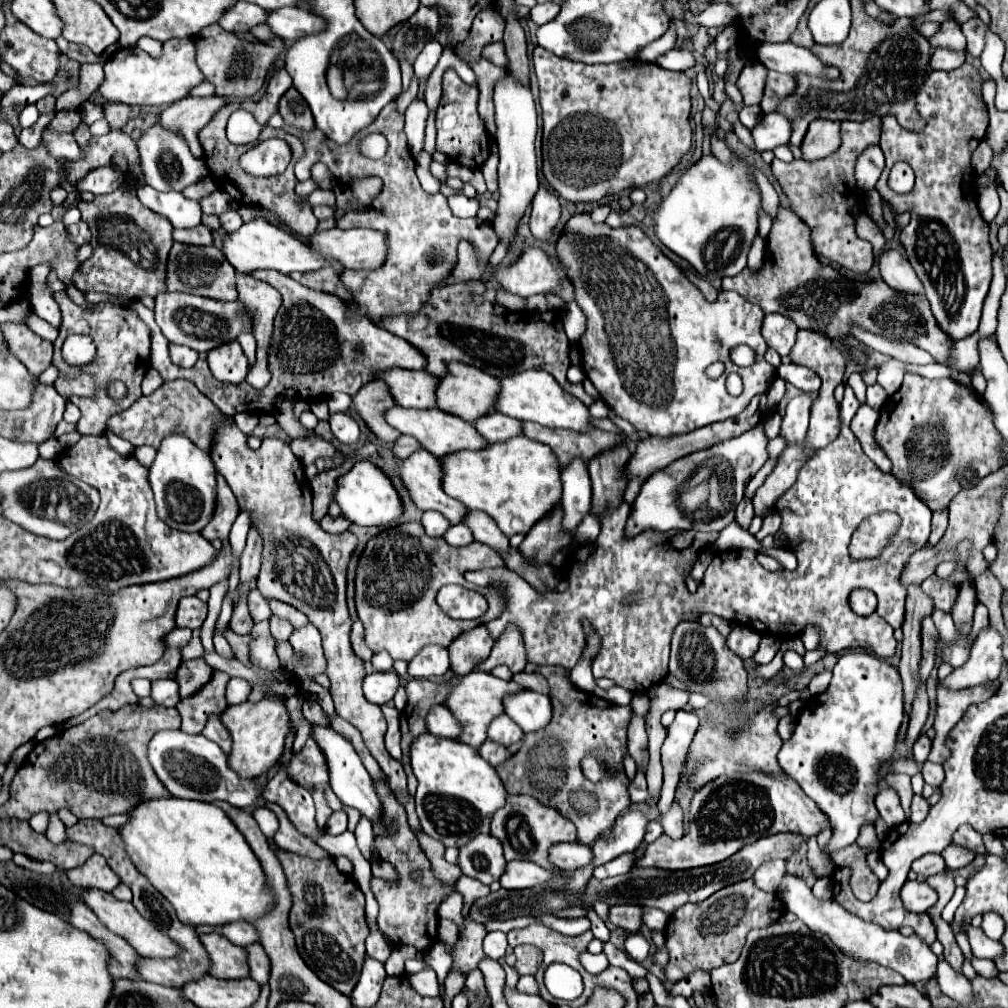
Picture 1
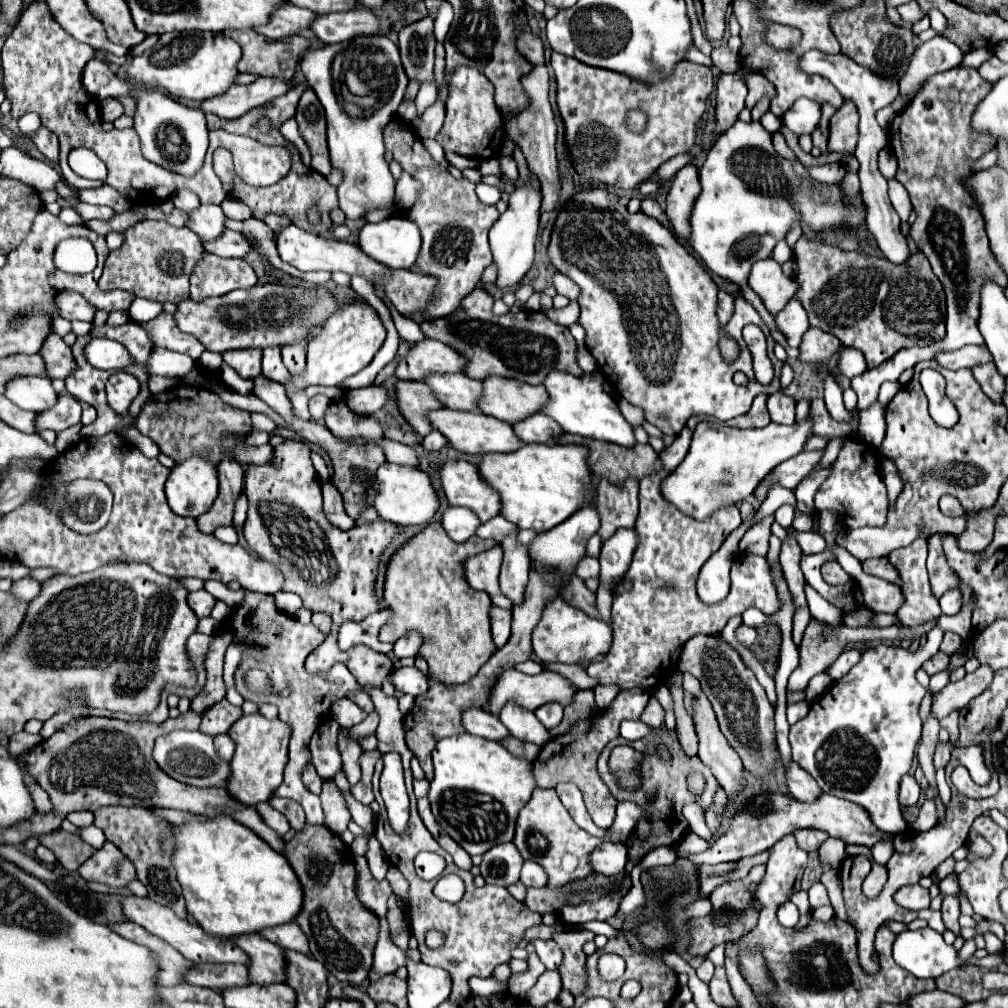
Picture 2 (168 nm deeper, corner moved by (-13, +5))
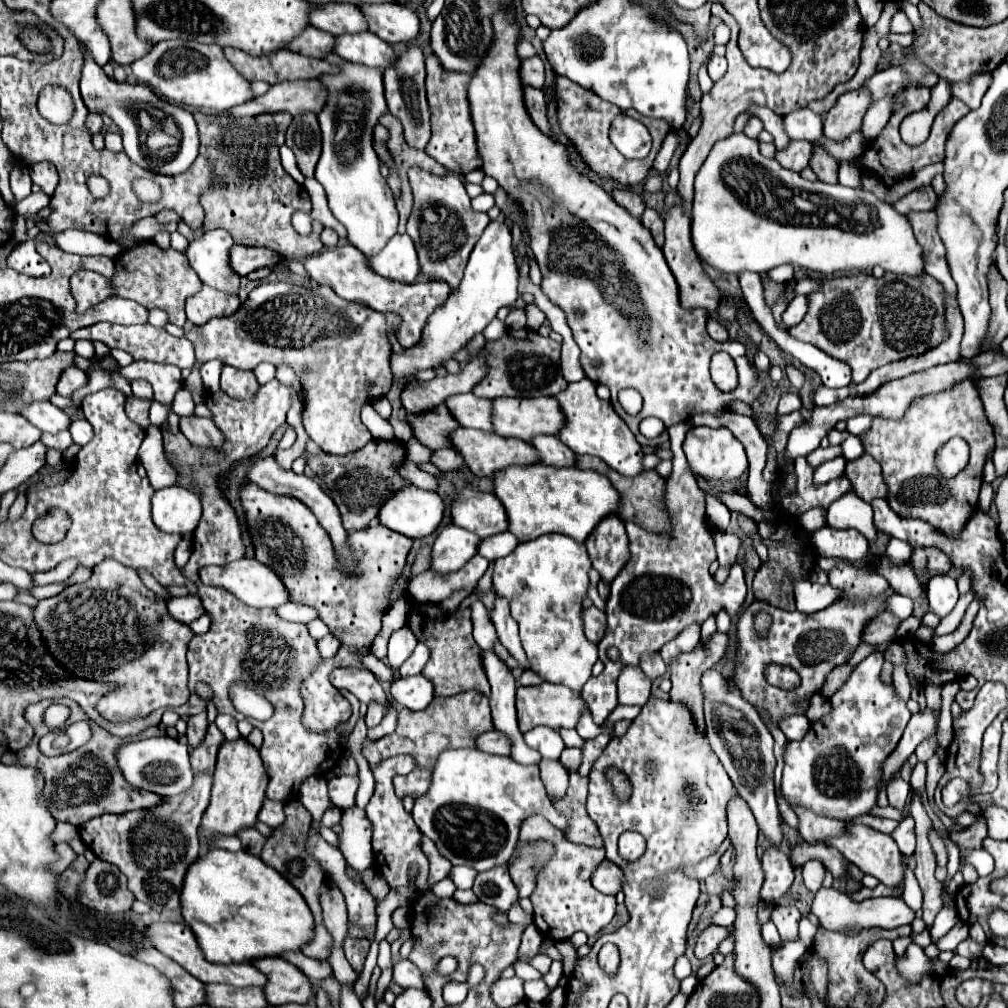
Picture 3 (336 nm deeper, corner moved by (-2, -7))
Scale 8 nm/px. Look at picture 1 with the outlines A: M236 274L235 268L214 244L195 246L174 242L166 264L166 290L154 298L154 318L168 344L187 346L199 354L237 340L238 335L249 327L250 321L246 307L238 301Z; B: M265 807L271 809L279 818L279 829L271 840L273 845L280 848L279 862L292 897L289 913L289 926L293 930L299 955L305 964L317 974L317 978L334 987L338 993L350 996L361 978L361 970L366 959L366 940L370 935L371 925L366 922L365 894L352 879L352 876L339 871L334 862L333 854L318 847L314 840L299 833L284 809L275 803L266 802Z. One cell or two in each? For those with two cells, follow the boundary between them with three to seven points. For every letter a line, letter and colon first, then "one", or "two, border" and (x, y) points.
A: two, border (165, 290), (181, 291), (219, 300), (237, 301)
B: two, border (280, 850), (288, 850), (313, 859), (333, 859)

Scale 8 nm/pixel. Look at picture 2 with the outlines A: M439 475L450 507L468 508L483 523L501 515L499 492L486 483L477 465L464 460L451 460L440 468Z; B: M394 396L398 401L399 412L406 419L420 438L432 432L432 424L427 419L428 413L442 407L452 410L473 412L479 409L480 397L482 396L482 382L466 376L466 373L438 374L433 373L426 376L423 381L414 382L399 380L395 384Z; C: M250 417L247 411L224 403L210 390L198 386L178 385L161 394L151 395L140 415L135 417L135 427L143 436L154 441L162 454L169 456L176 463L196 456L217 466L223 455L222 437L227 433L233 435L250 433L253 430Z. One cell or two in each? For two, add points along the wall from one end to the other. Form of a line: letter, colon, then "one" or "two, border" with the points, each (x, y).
A: one
B: two, border (422, 381), (432, 390), (443, 406)
C: one

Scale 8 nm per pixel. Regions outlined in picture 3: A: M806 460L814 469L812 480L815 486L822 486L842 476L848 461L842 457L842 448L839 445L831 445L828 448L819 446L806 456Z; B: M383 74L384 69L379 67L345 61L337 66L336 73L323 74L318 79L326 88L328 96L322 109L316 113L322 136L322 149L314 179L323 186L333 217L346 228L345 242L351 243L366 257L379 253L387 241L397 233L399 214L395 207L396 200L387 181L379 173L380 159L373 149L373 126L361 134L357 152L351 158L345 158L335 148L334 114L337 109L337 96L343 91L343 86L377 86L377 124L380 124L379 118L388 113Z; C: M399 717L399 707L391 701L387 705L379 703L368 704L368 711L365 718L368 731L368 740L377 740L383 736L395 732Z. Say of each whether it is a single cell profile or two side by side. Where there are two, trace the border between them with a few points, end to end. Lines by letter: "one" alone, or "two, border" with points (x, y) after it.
A: two, border (841, 456), (823, 461), (814, 469)
B: one
C: two, border (392, 703), (380, 721), (368, 729)

